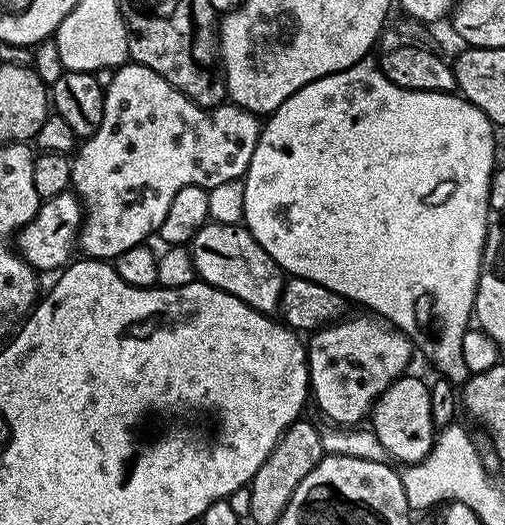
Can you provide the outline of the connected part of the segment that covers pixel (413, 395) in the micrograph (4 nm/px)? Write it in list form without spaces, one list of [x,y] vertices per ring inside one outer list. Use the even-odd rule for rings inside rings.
[[[407,373],[397,379],[392,386],[374,403],[374,410],[368,416],[380,445],[384,445],[391,460],[399,459],[399,464],[419,463],[434,447],[436,426],[432,419],[432,401],[427,380],[417,379],[413,373]]]

